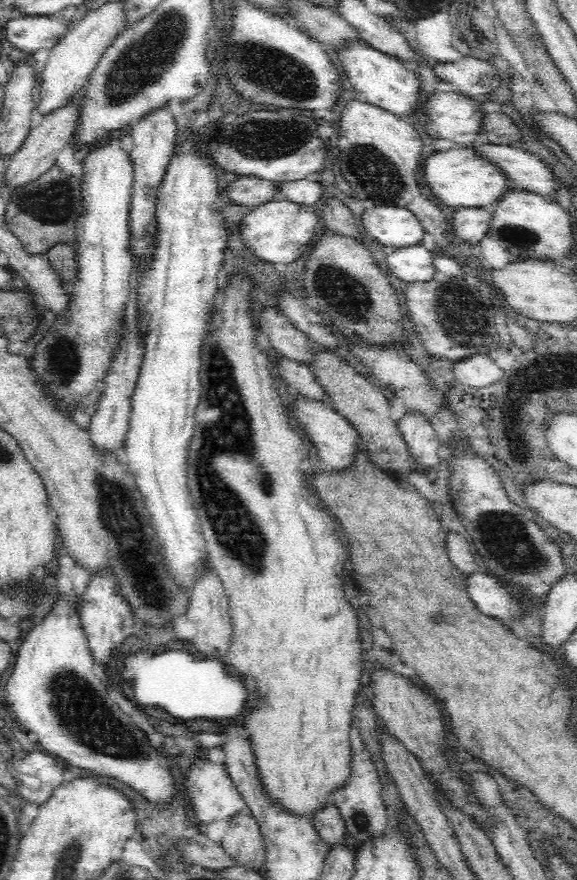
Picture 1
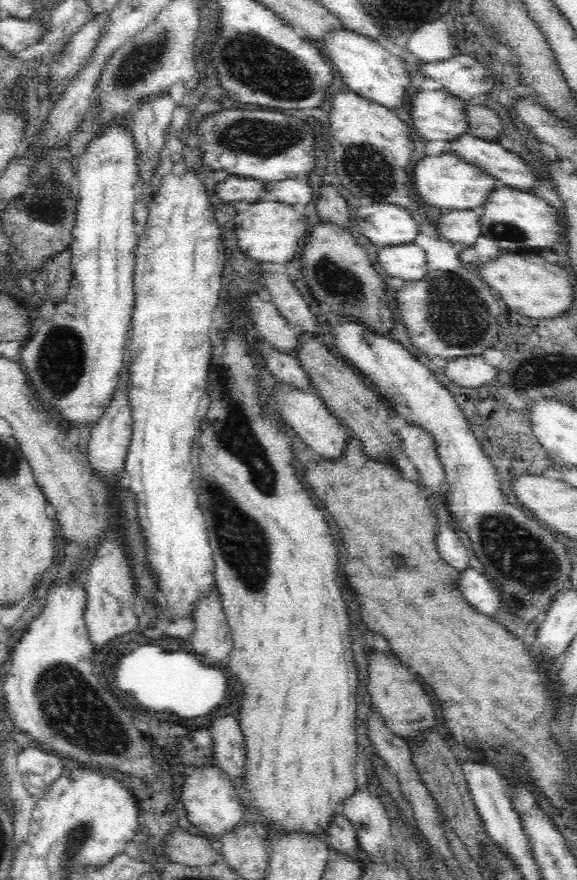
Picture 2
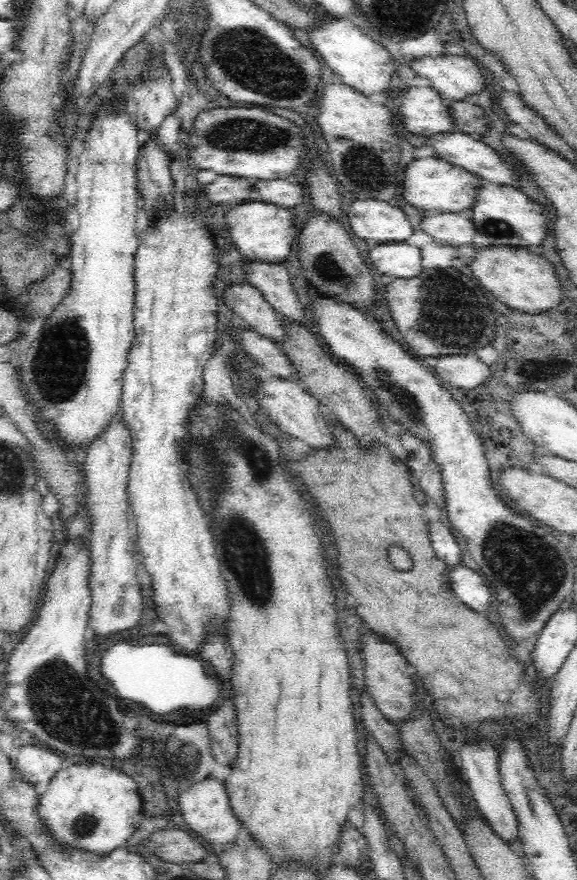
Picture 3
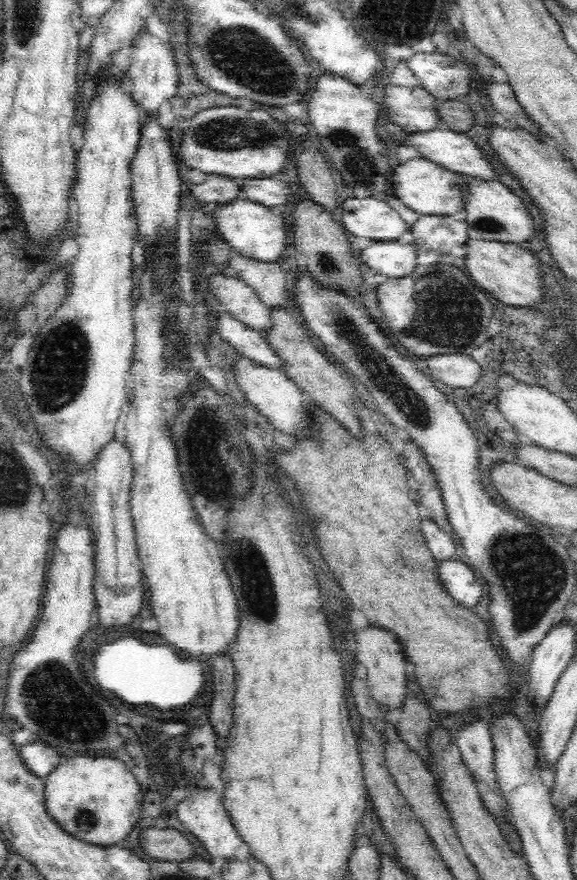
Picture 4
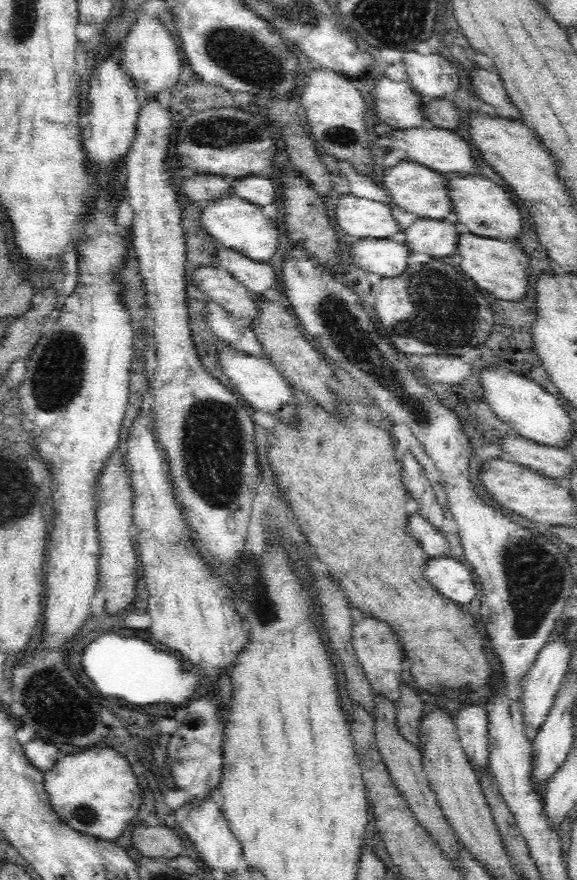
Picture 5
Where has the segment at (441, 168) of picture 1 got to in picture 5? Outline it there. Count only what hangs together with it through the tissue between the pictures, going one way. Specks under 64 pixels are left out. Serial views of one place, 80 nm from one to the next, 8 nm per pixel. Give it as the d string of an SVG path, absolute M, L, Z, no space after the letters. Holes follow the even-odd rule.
M402 160L394 168L381 174L380 183L385 193L390 197L390 208L398 208L406 214L416 214L417 218L442 220L452 212L452 203L446 191L445 176L422 167L416 162Z

